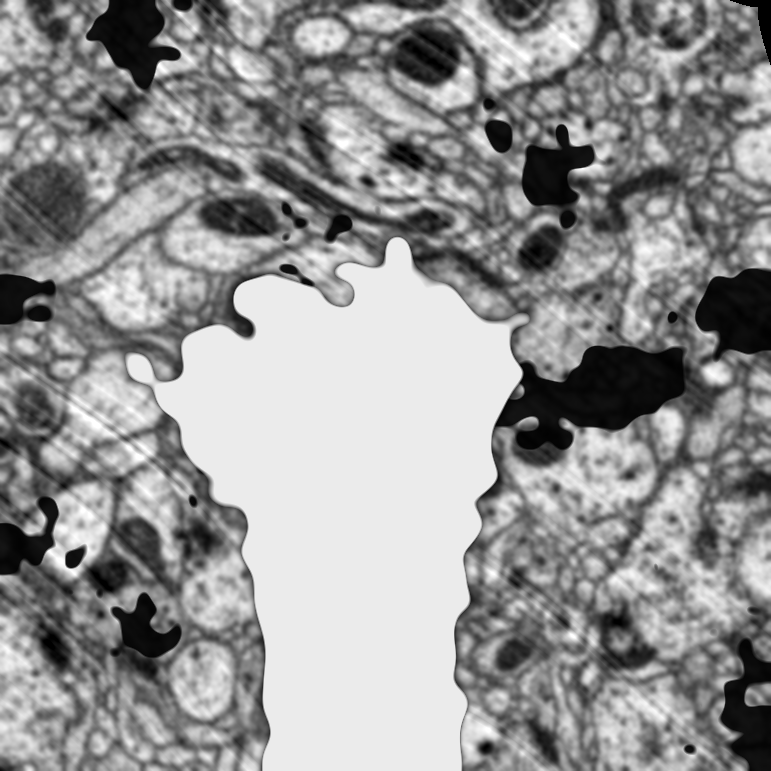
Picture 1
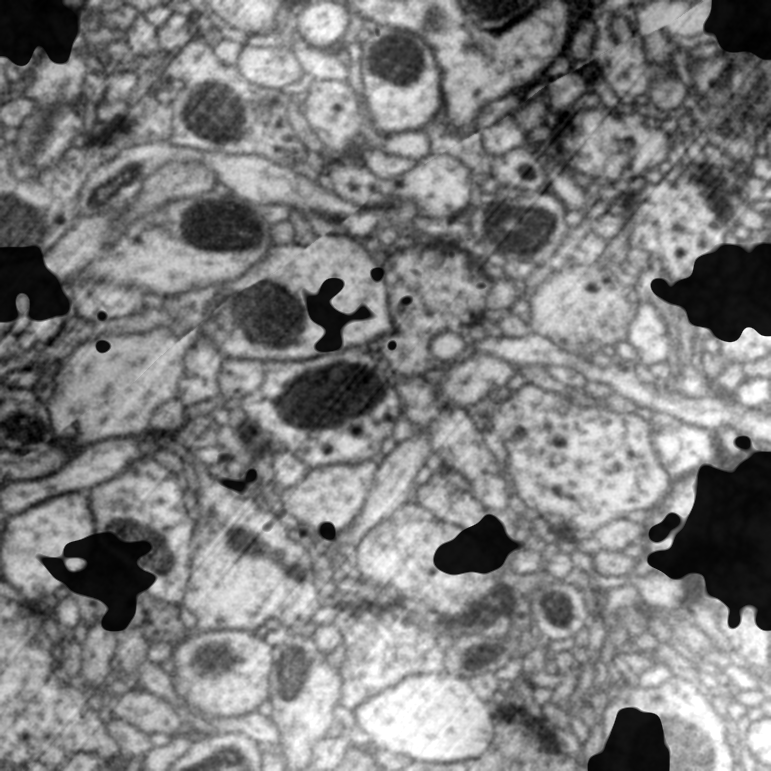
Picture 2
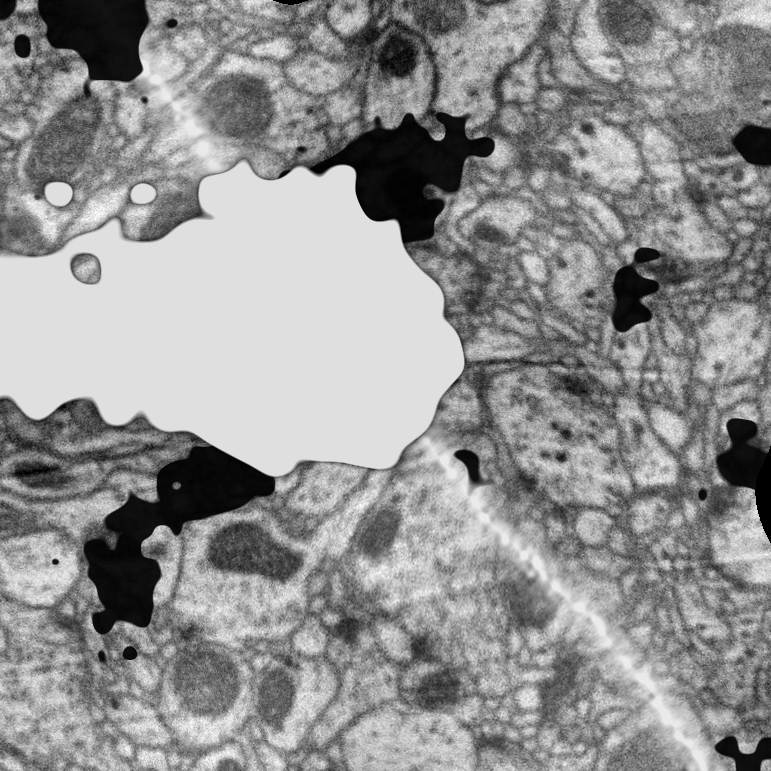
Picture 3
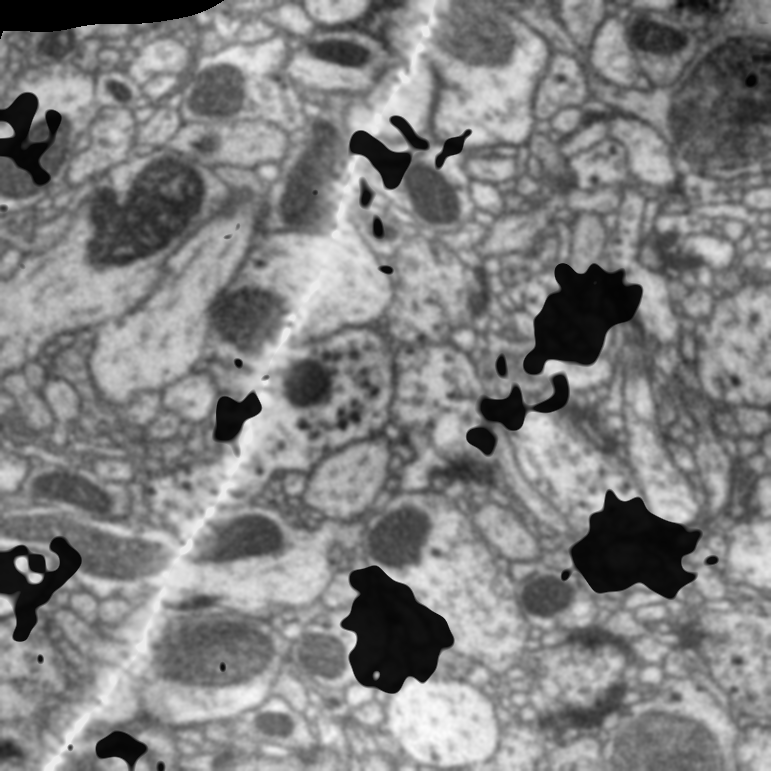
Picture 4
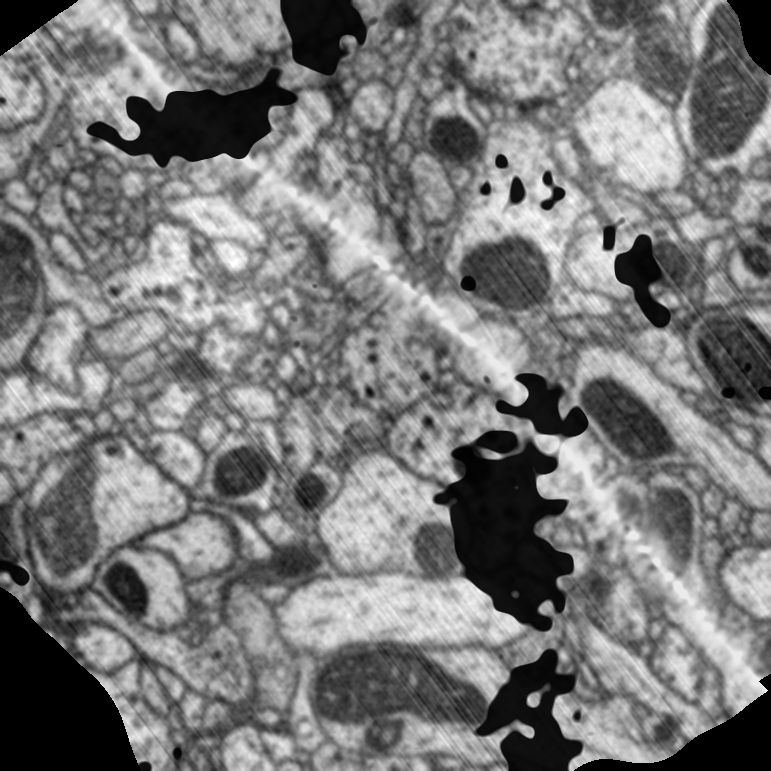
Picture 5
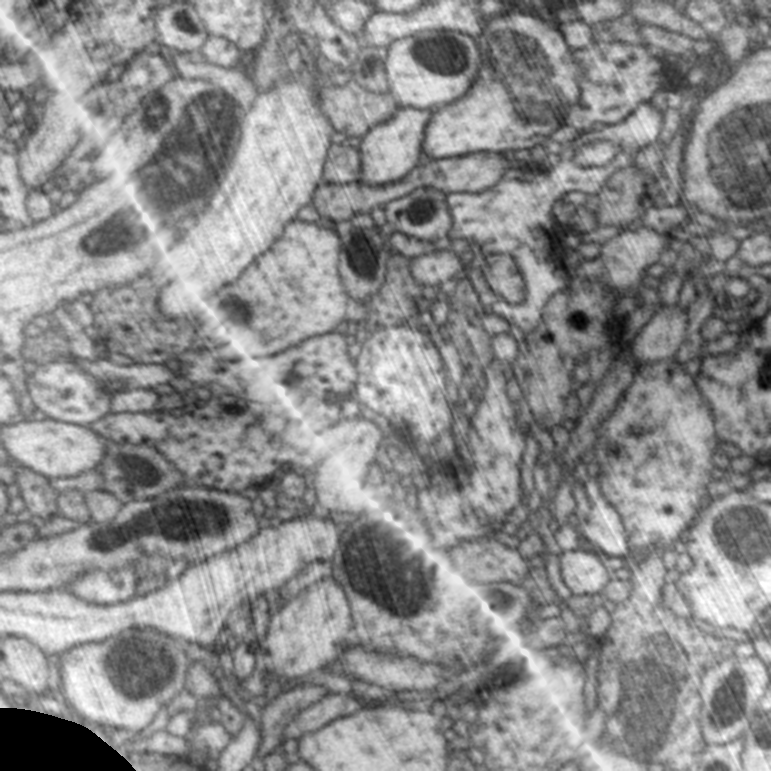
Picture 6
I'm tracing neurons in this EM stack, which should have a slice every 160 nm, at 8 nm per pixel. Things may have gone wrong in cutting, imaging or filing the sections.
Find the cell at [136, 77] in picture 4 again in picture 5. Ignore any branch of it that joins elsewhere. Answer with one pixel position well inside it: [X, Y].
[250, 768]

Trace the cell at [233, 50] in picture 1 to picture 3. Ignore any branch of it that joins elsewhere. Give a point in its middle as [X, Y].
[312, 73]

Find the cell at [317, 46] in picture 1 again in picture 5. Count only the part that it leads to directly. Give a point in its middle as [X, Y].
[103, 647]

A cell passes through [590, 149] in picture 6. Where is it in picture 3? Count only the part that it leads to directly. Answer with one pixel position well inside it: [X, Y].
[675, 238]

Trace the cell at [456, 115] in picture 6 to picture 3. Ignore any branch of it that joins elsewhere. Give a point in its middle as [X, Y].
[471, 46]

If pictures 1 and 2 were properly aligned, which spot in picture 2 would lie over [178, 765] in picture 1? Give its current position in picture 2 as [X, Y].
[205, 752]

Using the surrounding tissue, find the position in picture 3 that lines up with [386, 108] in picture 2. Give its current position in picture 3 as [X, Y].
[395, 95]

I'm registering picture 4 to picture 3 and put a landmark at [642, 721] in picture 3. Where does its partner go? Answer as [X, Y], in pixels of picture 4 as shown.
[646, 705]

